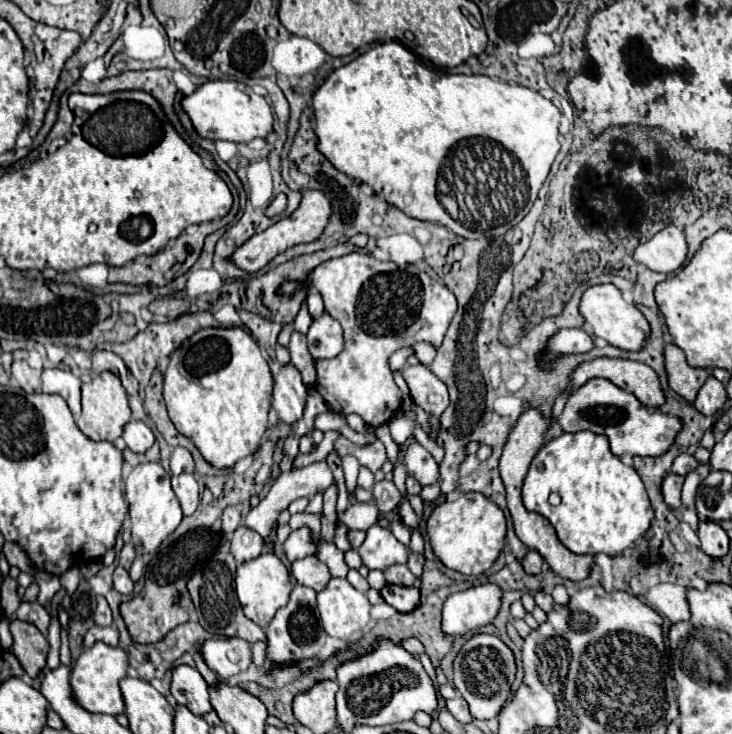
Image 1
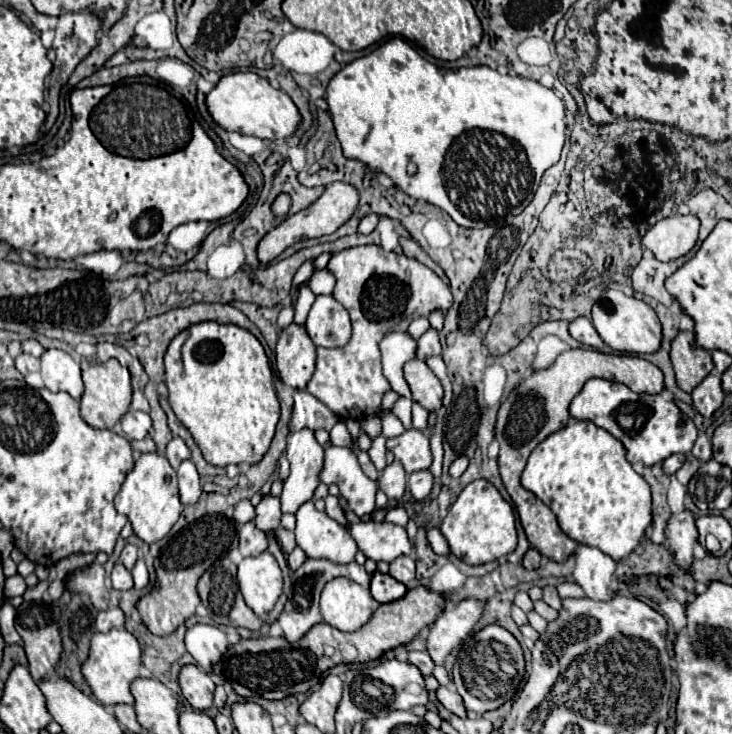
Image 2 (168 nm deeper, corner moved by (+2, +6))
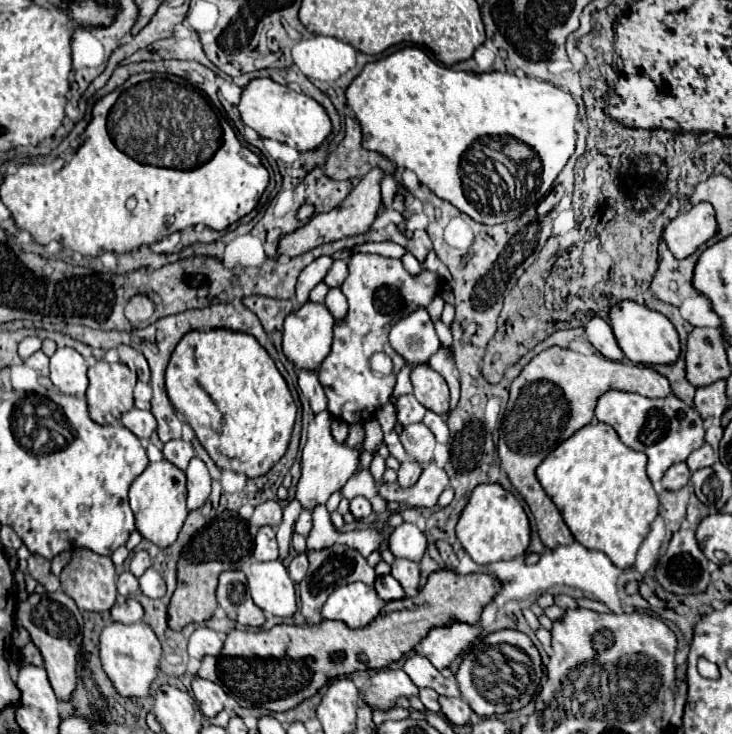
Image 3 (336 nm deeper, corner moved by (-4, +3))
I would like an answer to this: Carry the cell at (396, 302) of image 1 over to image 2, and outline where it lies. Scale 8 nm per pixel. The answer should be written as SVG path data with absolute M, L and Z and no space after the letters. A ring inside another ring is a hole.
M375 244L337 252L327 268L337 278L333 296L349 312L353 334L343 348L317 348L317 368L307 384L307 392L317 396L341 420L369 418L381 412L381 398L389 390L389 382L381 372L381 338L395 330L407 330L415 318L429 316L437 308L447 312L453 296L449 286L431 268L405 254L385 252Z

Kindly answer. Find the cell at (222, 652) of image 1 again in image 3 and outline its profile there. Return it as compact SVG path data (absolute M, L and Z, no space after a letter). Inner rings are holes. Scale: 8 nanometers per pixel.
M199 627L189 637L189 655L195 659L203 659L207 655L219 655L221 649L223 649L223 637L209 627Z

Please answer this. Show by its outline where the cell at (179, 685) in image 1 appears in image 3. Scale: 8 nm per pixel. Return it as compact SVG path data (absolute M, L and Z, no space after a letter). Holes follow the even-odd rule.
M193 677L193 681L191 681L191 691L193 691L193 697L195 697L197 703L199 703L199 709L201 709L207 717L215 717L215 715L225 707L227 693L225 693L217 683L205 681L205 679L201 679L201 677Z

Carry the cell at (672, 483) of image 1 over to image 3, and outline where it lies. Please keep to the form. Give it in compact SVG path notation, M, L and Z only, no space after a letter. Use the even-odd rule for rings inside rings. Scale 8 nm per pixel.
M705 443L703 447L699 447L697 451L693 451L687 459L687 465L689 465L689 471L697 471L697 469L703 469L703 467L711 467L715 463L715 453L713 449Z

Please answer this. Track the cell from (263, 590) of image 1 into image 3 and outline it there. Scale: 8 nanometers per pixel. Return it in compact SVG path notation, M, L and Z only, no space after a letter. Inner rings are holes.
M255 561L247 581L257 607L277 617L293 617L297 611L295 587L281 561Z

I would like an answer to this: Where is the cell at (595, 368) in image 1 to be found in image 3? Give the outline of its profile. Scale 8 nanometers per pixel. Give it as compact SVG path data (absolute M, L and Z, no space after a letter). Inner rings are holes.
M551 347L537 357L533 357L521 375L513 381L509 389L509 403L499 431L499 459L507 473L511 485L519 491L525 503L531 507L535 517L537 533L547 549L557 549L561 545L571 545L575 539L565 525L555 503L545 495L543 487L535 477L535 467L565 439L575 431L593 421L595 399L609 391L621 389L639 393L649 399L667 397L671 393L669 381L647 365L633 365L623 361L611 361L603 355L581 355L561 347Z

